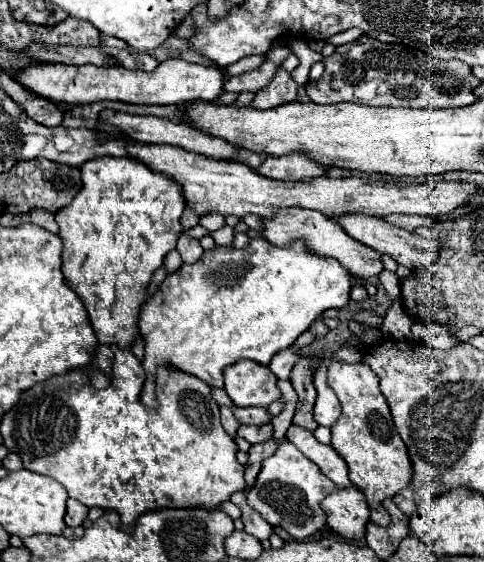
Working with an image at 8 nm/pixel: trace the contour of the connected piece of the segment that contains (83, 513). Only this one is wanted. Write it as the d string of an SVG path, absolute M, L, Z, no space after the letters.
M67 500L67 514L65 514L65 524L75 528L75 526L81 526L83 520L87 518L87 512L89 508L83 506L79 500Z

